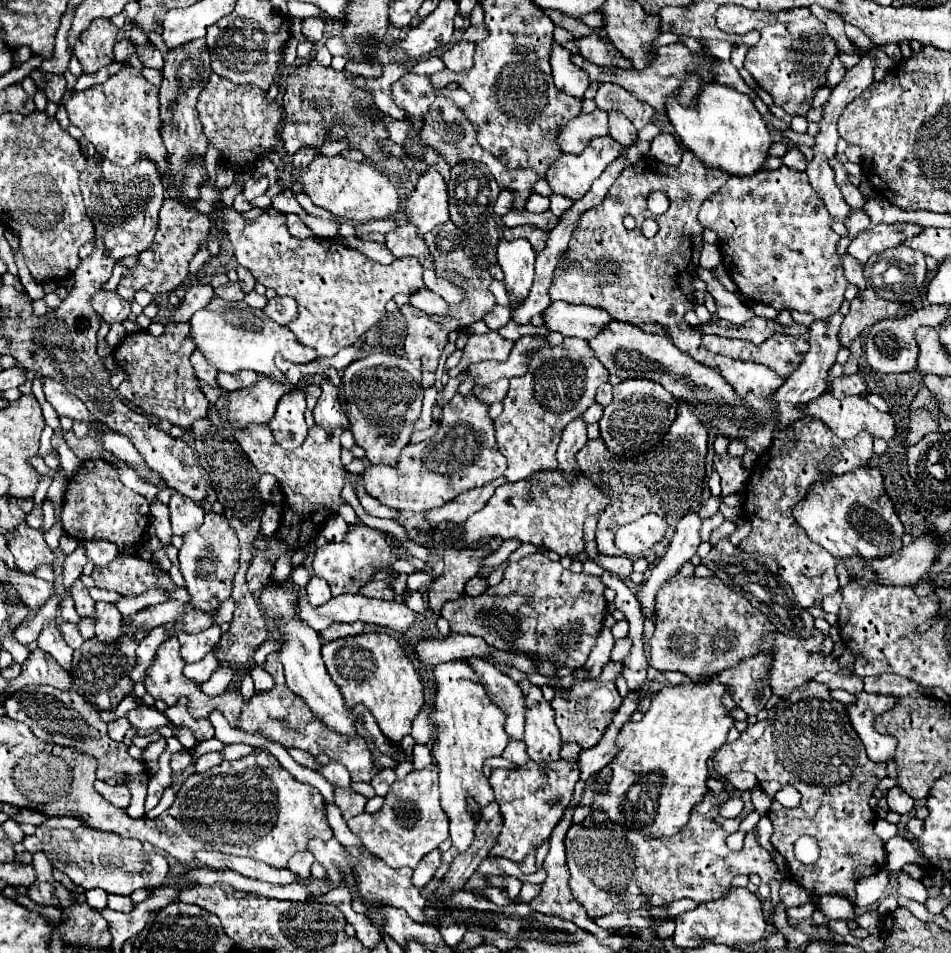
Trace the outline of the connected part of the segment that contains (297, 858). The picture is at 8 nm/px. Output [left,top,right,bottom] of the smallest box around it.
[287,851,313,881]

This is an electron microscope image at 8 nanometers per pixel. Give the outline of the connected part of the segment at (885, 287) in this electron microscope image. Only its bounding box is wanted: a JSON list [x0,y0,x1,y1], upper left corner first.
[863,245,925,303]

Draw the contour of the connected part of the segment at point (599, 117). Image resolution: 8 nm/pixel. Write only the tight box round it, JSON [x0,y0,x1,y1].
[557,109,607,153]

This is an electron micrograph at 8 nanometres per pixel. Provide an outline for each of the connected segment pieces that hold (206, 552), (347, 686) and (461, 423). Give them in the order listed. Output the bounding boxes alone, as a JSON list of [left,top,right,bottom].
[[179,511,239,611],[323,633,425,745],[363,393,505,513]]

